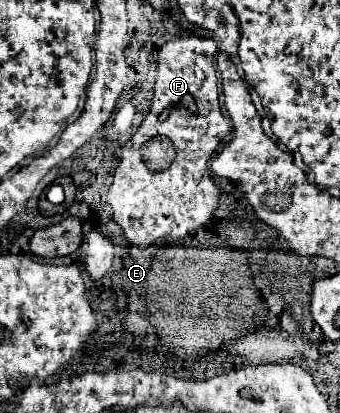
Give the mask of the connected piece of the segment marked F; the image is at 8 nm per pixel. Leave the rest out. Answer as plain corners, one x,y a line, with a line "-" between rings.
175,37
159,49
159,75
155,83
155,97
151,109
139,131
123,147
115,179
109,189
109,205
113,219
123,227
131,245
147,249
157,239
185,239
195,229
209,223
219,203
219,185
209,175
209,160
221,143
218,133
229,132
230,125
221,115
219,87
213,67
217,47
213,39
203,37

